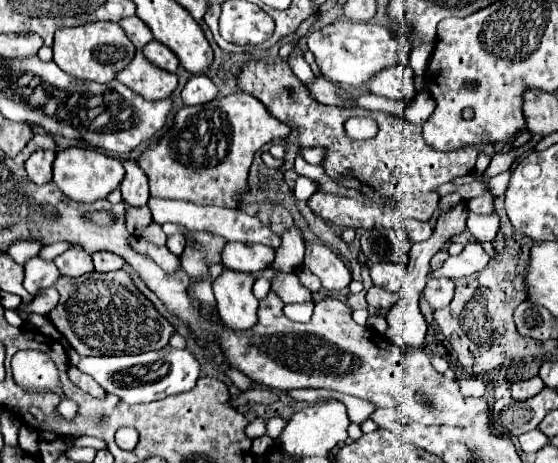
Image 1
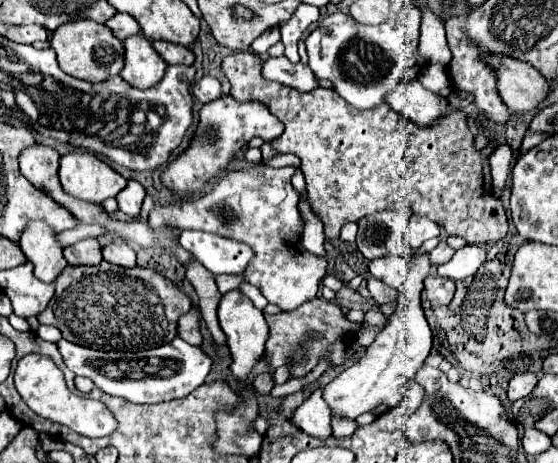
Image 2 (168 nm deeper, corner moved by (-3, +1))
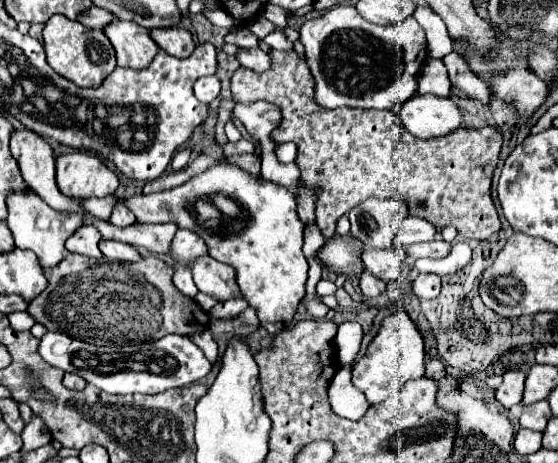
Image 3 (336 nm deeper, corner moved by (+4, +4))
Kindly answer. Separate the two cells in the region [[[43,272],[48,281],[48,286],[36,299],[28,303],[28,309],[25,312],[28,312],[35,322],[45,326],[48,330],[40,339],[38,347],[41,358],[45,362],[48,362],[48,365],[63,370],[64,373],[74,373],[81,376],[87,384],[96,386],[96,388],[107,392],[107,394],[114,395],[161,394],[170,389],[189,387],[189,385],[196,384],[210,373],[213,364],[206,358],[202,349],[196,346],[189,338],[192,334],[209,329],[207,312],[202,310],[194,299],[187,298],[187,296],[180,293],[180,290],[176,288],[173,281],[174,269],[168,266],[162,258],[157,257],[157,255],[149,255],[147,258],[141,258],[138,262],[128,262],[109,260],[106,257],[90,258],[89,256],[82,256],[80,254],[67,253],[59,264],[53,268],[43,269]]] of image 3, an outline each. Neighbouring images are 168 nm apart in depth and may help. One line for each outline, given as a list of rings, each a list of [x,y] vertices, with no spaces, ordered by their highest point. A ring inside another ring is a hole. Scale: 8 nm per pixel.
[[[67,253],[59,264],[43,269],[43,272],[48,286],[28,303],[25,312],[48,331],[67,334],[81,342],[116,347],[140,345],[156,342],[156,339],[168,334],[192,336],[210,327],[207,312],[194,299],[180,293],[173,281],[174,269],[157,255],[149,255],[138,262],[128,262]]]
[[[47,331],[38,350],[48,365],[81,376],[87,384],[114,395],[153,395],[189,387],[209,374],[213,366],[189,336],[180,334],[168,334],[156,342],[116,347],[81,342],[67,334]]]

